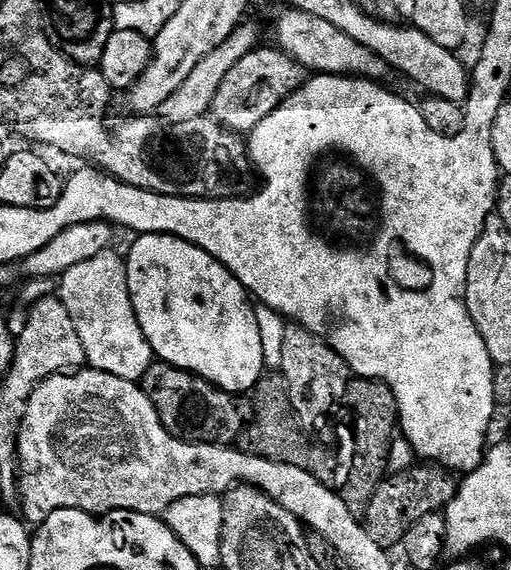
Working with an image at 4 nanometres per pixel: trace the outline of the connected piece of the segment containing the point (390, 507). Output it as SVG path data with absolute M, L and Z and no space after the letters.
M419 463L416 469L403 469L384 477L376 489L367 512L365 526L375 543L388 551L402 546L405 535L417 519L425 519L430 513L443 513L457 492L457 481L448 470L431 463Z

